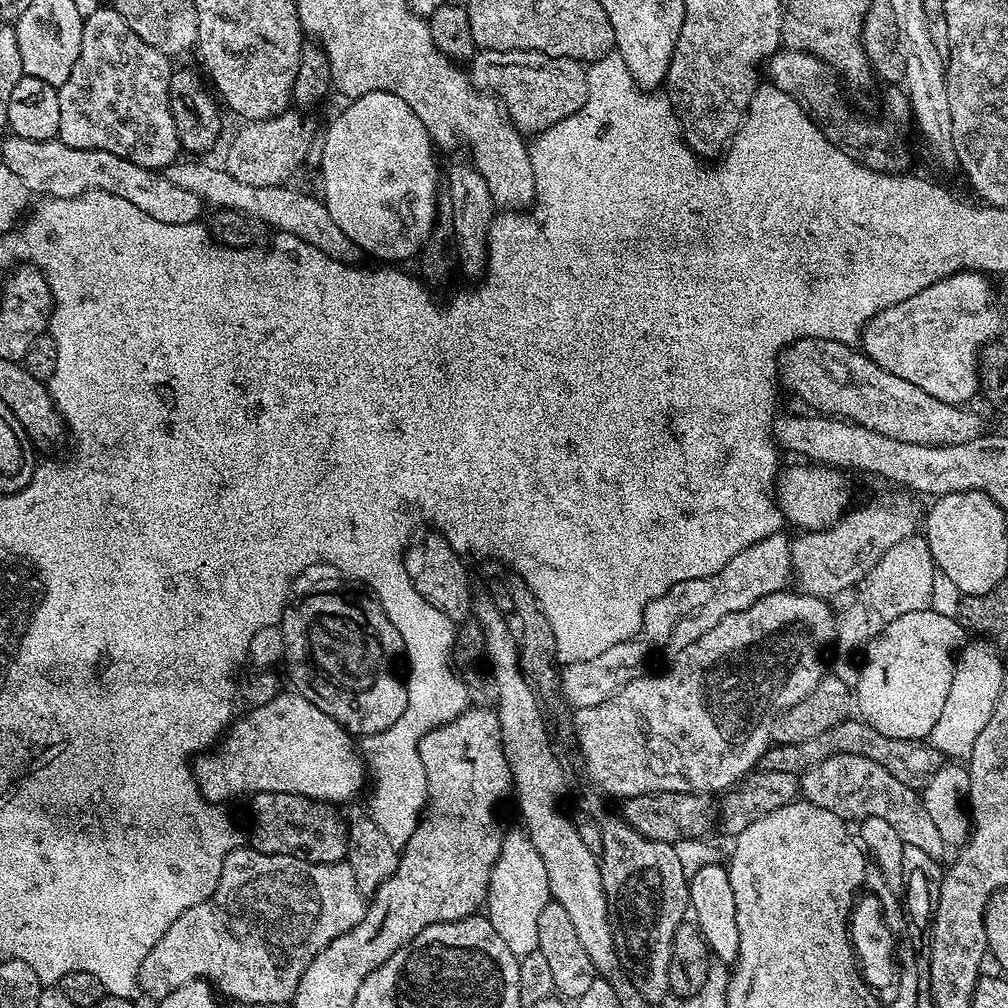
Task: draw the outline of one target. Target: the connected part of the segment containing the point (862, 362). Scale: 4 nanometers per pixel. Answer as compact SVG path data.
M814 338L795 340L780 353L780 383L802 403L809 404L813 413L851 420L898 442L944 448L947 444L970 442L985 431L984 420L978 413L926 394L914 382L882 370L882 366L851 344Z

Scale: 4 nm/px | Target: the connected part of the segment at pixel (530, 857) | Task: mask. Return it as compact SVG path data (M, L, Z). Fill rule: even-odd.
M505 831L502 838L500 853L494 862L488 883L486 915L494 930L498 930L498 938L502 938L502 942L510 946L514 955L521 958L539 949L538 917L550 902L552 891L548 885L542 854L534 850L534 842L527 831L519 831Z

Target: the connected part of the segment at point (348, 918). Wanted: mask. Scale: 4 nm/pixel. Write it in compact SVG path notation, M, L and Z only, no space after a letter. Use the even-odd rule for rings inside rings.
M237 846L233 848L230 854L222 862L222 878L218 878L218 886L210 898L198 902L198 906L190 906L176 921L170 926L168 934L164 940L161 940L159 947L155 948L148 961L144 964L143 978L144 984L148 985L154 992L174 991L176 987L184 983L194 982L207 978L215 987L215 991L221 997L229 996L232 1000L237 1000L240 1004L285 1004L296 997L298 982L302 974L306 974L306 966L314 962L314 958L328 945L334 942L342 934L346 934L358 922L362 922L364 910L366 907L366 898L358 890L354 882L354 870L346 862L339 864L311 864L305 860L299 860L293 856L271 856L262 854L257 848L251 846Z

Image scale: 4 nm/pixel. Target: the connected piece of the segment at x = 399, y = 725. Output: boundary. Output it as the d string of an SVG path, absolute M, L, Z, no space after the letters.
M412 652L406 657L408 701L402 718L394 726L386 726L386 730L358 740L358 752L370 777L370 788L372 784L371 818L397 850L410 842L410 834L414 834L428 803L428 779L420 757L420 739L431 728L458 718L470 706L468 688L456 680L455 674L452 660L434 662L430 684L424 684L424 676L416 676L416 652Z

